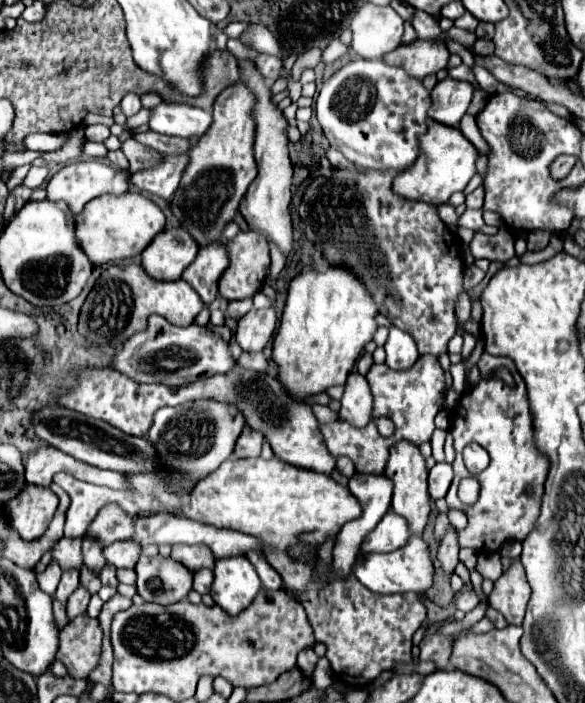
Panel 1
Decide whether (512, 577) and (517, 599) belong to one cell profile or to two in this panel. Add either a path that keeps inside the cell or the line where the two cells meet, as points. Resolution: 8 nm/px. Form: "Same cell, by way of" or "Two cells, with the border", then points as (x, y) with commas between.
Same cell, by way of (517, 588)

